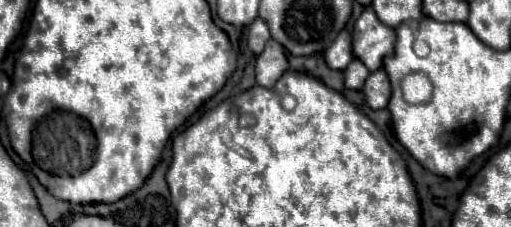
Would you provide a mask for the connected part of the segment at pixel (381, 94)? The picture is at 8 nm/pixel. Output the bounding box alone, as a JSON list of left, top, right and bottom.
[362,69,390,109]

